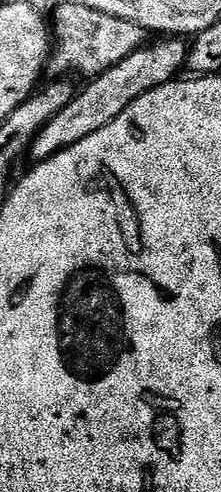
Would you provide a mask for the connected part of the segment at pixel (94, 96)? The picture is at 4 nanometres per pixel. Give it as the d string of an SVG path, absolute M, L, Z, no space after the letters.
M168 36L163 40L152 41L139 46L134 52L130 52L130 56L126 56L126 60L114 64L114 68L91 79L85 90L81 89L66 108L59 110L36 133L36 138L30 147L31 157L34 156L33 159L36 162L45 162L58 152L78 144L78 140L86 140L86 136L94 136L94 132L98 132L98 128L106 128L106 124L118 120L118 116L122 116L122 112L126 112L126 108L130 108L130 104L134 104L134 100L138 100L138 96L146 96L146 92L150 92L154 88L162 88L168 82L177 81L188 65L189 43L180 36Z

